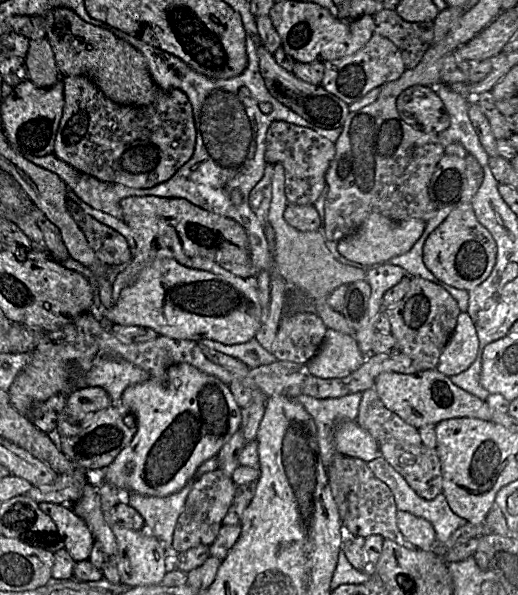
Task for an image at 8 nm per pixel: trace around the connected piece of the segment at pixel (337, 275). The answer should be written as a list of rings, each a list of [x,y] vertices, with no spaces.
[[[281,163],[272,166],[272,200],[268,220],[275,232],[274,263],[291,288],[302,291],[313,300],[313,312],[321,318],[328,329],[354,335],[355,331],[343,315],[328,305],[327,297],[339,285],[366,279],[366,271],[337,261],[327,248],[327,239],[321,229],[300,231],[287,223],[283,215],[288,206],[285,195],[285,170]]]

